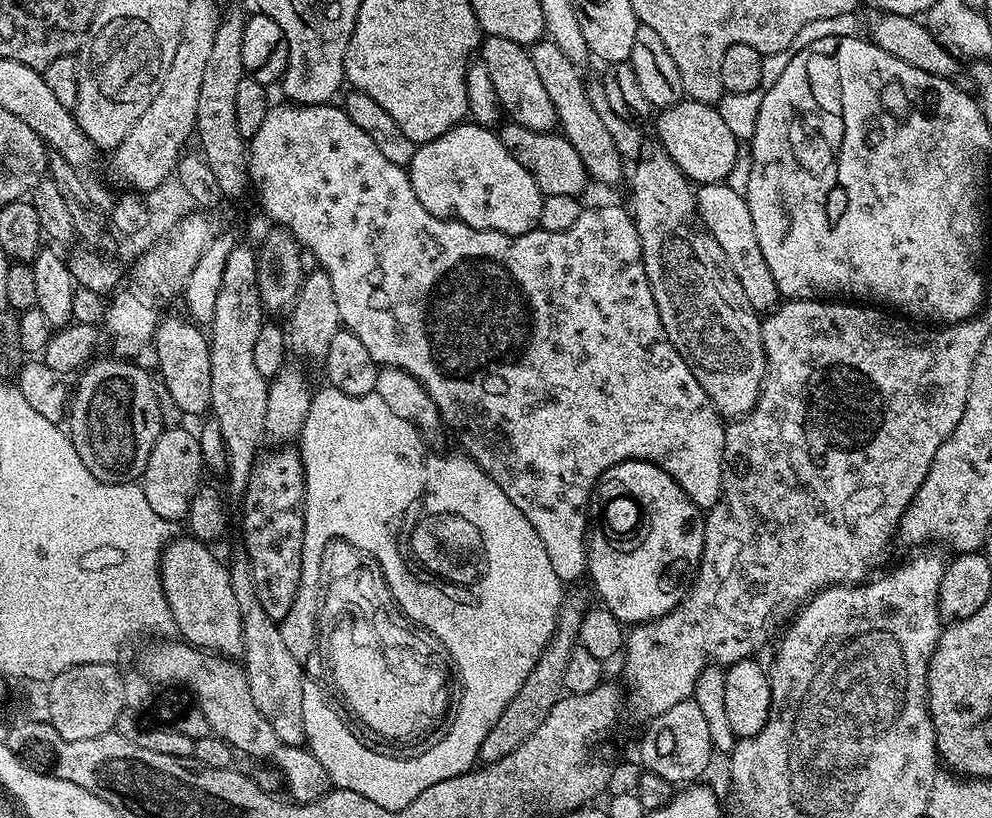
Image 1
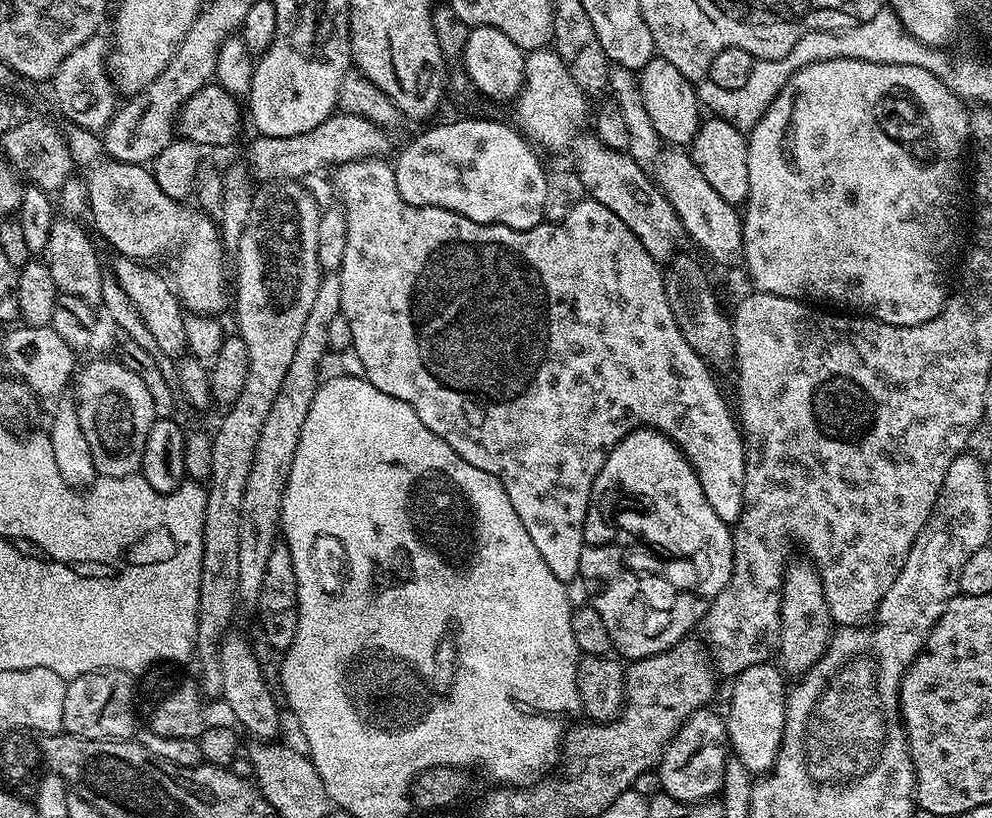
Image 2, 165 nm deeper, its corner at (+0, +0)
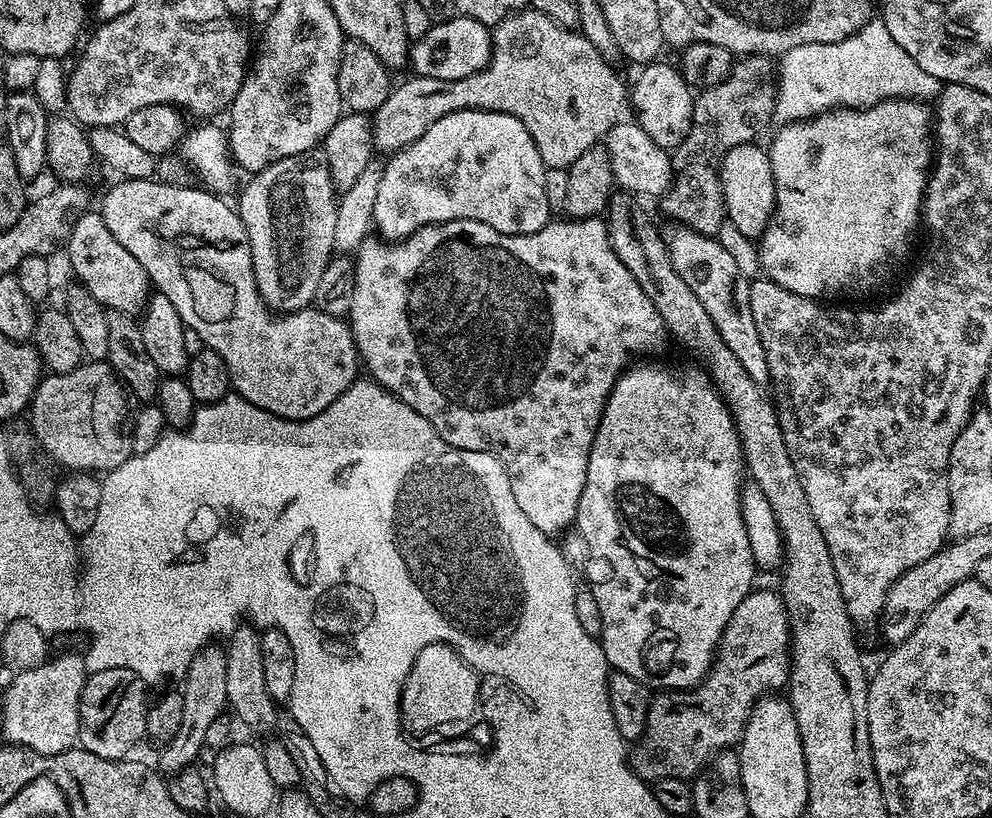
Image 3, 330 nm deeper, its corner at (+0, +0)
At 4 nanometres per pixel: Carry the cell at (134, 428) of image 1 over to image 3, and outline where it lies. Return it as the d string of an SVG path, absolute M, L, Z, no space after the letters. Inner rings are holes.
M82 362L74 370L41 379L32 395L30 431L61 469L76 474L112 472L134 455L128 400L129 393L111 364Z

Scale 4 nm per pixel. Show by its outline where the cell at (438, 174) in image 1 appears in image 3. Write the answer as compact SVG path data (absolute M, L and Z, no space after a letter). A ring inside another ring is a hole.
M458 110L458 114L438 118L422 138L387 157L372 223L375 231L388 242L399 242L419 228L451 220L486 222L486 226L494 226L494 230L502 234L534 234L550 223L544 169L542 154L538 154L530 130L526 130L518 118L497 112Z

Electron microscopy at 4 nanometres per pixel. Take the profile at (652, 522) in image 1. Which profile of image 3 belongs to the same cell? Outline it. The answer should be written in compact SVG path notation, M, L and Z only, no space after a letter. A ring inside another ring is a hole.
M693 366L679 376L664 368L636 367L629 367L616 379L608 401L604 403L604 413L598 422L594 446L590 450L590 462L586 466L582 498L578 498L574 528L580 531L589 554L596 559L596 577L590 584L590 591L594 594L594 602L598 602L598 611L602 613L602 630L598 639L608 659L609 669L630 674L630 678L649 690L687 690L700 684L711 672L720 639L730 622L730 614L734 614L734 610L738 610L738 602L742 602L753 591L752 579L758 576L740 509L740 489L746 476L744 451L740 436L736 433L736 423L732 421L732 411L724 405L724 399L712 385L707 372Z

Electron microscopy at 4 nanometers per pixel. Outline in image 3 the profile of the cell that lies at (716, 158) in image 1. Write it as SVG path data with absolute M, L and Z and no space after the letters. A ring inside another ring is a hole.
M759 143L743 144L734 146L720 160L720 185L722 186L722 198L724 199L724 215L729 225L733 224L746 239L755 241L764 227L772 217L773 206L776 204L776 191L774 190L774 176L770 166L770 158L763 147L759 148Z

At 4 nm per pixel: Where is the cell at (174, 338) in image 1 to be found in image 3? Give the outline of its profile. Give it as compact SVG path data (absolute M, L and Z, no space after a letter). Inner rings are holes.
M89 210L74 222L74 230L66 245L72 272L77 276L79 287L85 288L105 310L125 312L128 316L143 313L150 297L150 281L142 262L115 240L103 221L101 213Z

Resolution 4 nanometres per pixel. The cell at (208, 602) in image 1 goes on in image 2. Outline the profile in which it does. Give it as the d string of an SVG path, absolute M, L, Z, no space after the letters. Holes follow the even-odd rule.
M236 630L229 631L220 641L220 669L222 670L222 700L228 703L235 723L245 728L256 742L272 742L280 732L282 708L275 704L267 683L259 669L249 637L239 636Z

